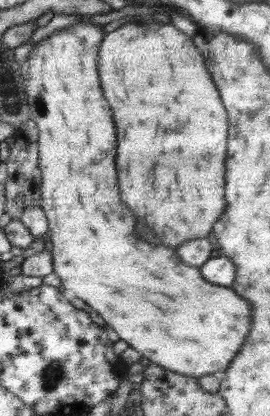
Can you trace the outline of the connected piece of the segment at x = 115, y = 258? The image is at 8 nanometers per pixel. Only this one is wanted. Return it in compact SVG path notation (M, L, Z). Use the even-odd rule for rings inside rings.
M88 21L56 30L29 53L26 65L22 69L27 104L29 105L31 118L36 122L39 131L39 167L42 169L41 208L47 217L48 231L51 233L53 272L60 277L63 289L70 292L71 296L86 302L92 310L102 316L102 319L106 321L110 331L117 339L125 341L128 346L136 349L141 357L147 357L152 364L197 379L206 375L222 374L226 371L226 367L230 365L230 361L236 357L240 347L244 345L246 335L250 333L250 321L252 321L250 303L246 299L240 299L231 287L224 287L204 279L203 274L200 273L200 268L190 267L190 265L182 263L174 249L164 247L164 245L150 245L146 241L136 241L136 217L122 203L118 187L116 187L116 165L114 165L114 159L116 159L116 127L114 127L114 121L112 121L112 111L110 111L110 107L108 107L108 103L102 95L100 83L98 83L99 71L96 71L96 57L99 57L98 47L102 45L104 36L102 35L102 27L92 25L92 22Z

